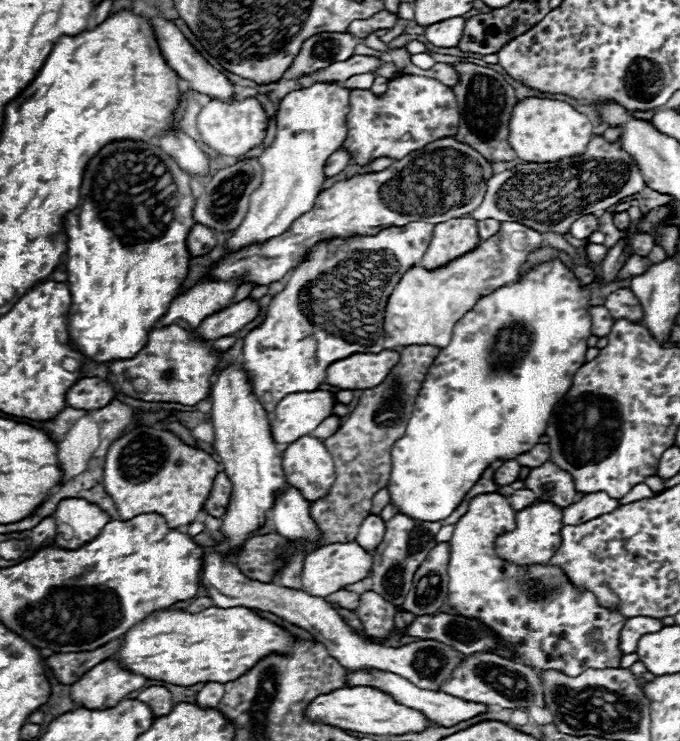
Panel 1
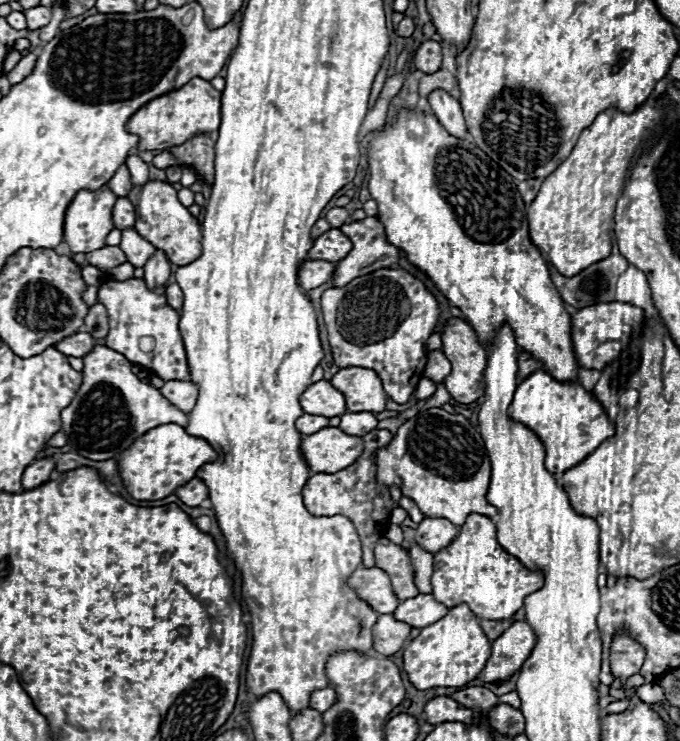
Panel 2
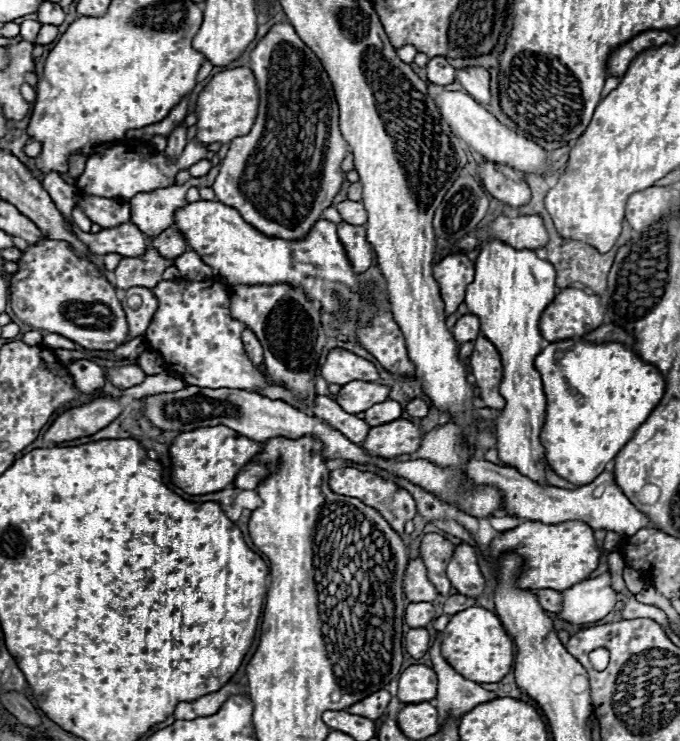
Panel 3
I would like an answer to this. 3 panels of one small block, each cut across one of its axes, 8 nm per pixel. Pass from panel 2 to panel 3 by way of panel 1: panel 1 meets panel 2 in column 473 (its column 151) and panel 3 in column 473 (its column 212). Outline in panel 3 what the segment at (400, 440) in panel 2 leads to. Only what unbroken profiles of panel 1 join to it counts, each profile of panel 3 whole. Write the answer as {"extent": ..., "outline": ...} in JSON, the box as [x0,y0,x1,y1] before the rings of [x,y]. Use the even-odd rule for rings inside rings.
{"extent":[466,458,650,536],"outline":[[[470,458],[466,474],[478,486],[482,486],[482,484],[498,486],[504,492],[504,510],[506,510],[506,514],[508,516],[518,516],[522,520],[534,520],[534,522],[544,522],[544,524],[560,524],[560,522],[566,522],[566,520],[582,520],[588,526],[592,526],[594,530],[606,528],[606,530],[618,532],[620,536],[632,536],[640,528],[650,526],[650,518],[644,512],[640,512],[624,496],[624,492],[616,484],[612,472],[602,472],[592,484],[578,486],[574,490],[566,490],[566,488],[558,488],[558,486],[542,486],[542,484],[530,480],[528,476],[520,474],[516,468],[501,466],[486,462],[486,460],[472,460]],[[600,484],[606,484],[604,492],[600,496],[594,496],[594,490]]]}

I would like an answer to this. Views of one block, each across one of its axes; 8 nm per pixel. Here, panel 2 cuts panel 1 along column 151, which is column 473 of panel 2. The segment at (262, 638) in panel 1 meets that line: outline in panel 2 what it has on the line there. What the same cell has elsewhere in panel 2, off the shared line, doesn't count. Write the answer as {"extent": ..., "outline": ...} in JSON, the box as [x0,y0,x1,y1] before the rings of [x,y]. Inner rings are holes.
{"extent":[402,604,490,690],"outline":[[[458,604],[450,608],[442,620],[422,628],[418,638],[404,648],[402,658],[404,672],[418,690],[464,686],[484,670],[484,664],[490,658],[490,640],[484,636],[478,618],[470,612],[470,608],[466,604]]]}

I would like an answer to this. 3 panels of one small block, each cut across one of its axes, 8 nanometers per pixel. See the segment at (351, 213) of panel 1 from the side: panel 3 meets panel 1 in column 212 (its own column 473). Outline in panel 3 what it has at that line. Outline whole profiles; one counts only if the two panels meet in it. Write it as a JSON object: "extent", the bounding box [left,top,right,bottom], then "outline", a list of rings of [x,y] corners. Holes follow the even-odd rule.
{"extent":[434,254,474,316],"outline":[[[450,254],[434,266],[434,278],[440,282],[440,296],[450,316],[464,302],[466,286],[474,278],[474,262],[468,260],[466,254]]]}

